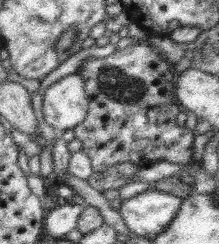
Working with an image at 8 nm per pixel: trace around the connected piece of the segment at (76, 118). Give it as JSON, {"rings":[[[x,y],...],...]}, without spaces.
{"rings":[[[78,73],[68,74],[48,86],[43,96],[45,122],[55,130],[74,130],[85,121],[88,99],[84,80]]]}

